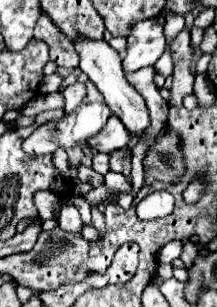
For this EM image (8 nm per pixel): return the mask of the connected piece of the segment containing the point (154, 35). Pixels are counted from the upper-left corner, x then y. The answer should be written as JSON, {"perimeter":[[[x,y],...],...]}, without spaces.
{"perimeter":[[[163,16],[147,18],[133,24],[127,36],[127,54],[123,58],[125,72],[135,72],[143,66],[153,66],[161,58],[161,54],[165,52],[163,24]]]}

